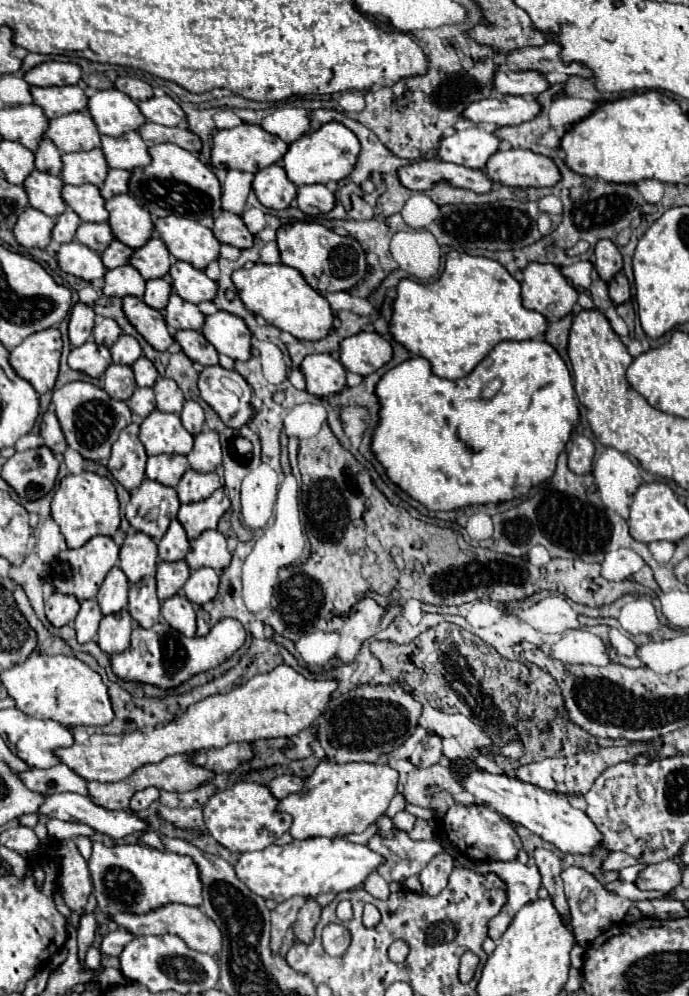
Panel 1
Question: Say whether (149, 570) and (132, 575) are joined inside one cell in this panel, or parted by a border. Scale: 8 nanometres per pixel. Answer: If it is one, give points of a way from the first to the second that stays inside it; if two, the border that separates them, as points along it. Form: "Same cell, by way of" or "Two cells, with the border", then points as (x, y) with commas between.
Same cell, by way of (139, 566)

